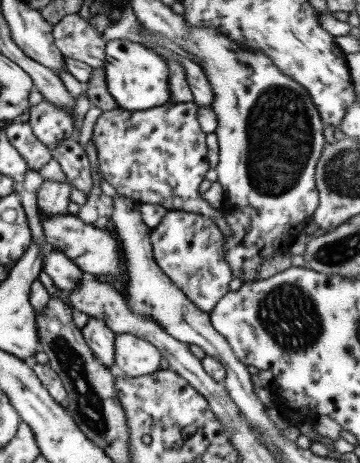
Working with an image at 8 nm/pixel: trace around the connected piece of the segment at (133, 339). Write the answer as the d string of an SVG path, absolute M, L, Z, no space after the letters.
M131 334L115 337L115 371L125 376L142 376L161 370L161 352L151 343Z

